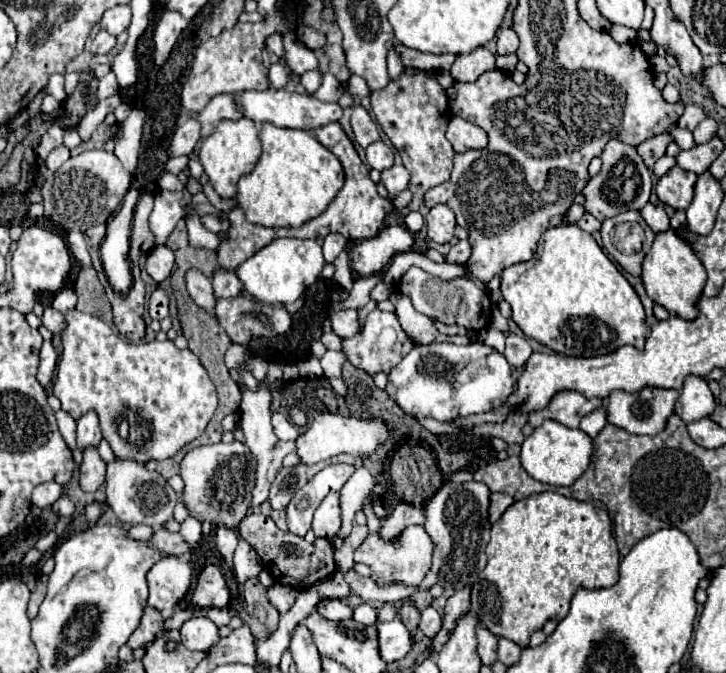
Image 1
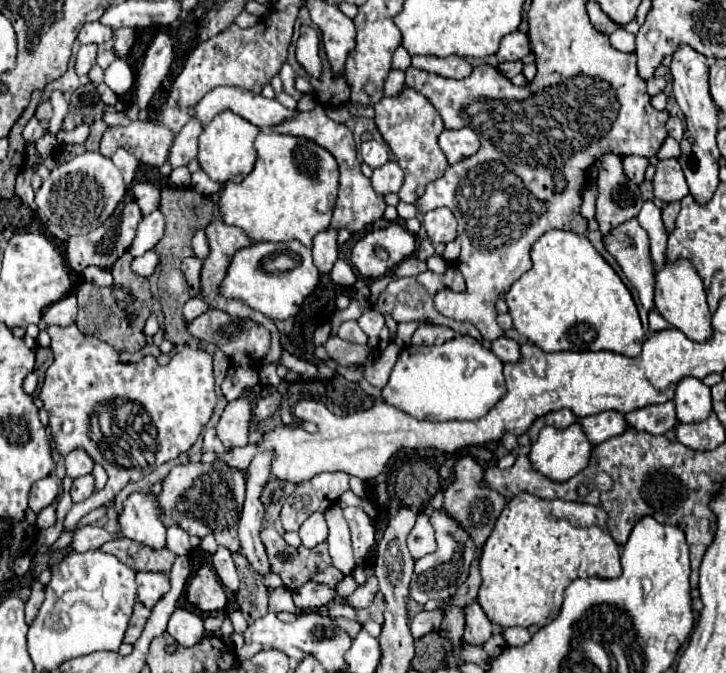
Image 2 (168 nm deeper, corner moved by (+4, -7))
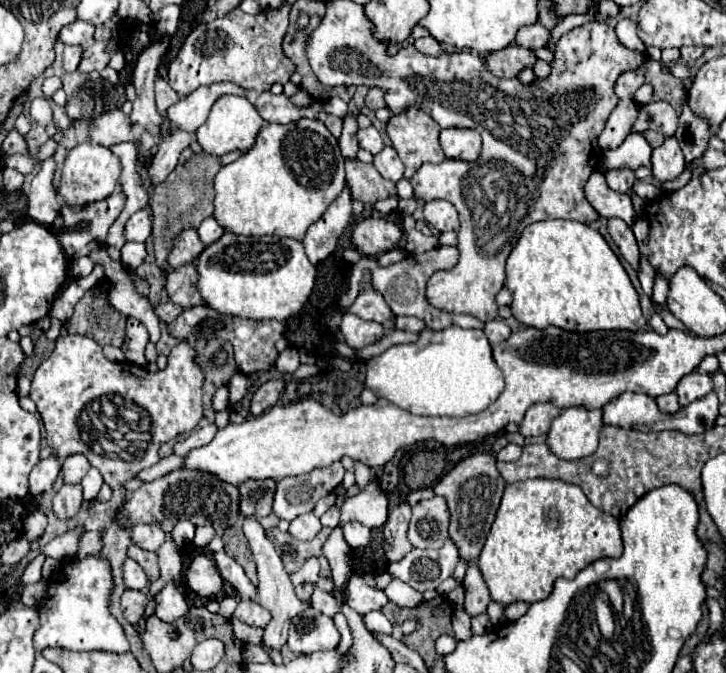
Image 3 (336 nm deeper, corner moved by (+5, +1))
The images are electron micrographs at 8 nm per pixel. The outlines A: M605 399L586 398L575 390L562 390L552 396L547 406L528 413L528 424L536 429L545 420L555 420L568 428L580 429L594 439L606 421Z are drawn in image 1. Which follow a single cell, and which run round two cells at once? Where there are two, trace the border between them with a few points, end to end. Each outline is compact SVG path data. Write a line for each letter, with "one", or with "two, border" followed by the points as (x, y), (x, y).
A: two, border (604, 407), (599, 407), (586, 414), (579, 422), (579, 428)

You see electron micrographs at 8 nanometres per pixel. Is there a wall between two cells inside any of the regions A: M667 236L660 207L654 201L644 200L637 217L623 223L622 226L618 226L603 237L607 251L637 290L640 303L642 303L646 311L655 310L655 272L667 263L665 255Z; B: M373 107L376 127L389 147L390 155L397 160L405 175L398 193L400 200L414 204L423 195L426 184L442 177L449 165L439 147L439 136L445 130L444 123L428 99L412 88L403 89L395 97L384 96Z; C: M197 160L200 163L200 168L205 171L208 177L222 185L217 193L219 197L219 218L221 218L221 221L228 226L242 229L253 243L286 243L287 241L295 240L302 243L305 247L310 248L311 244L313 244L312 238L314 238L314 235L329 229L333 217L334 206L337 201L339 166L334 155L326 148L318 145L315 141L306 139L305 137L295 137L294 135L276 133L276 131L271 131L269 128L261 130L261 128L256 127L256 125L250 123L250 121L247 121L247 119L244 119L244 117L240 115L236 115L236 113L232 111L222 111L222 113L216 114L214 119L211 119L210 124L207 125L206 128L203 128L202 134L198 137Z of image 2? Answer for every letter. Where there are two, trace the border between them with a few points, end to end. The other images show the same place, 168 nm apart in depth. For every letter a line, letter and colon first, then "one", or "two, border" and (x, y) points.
A: two, border (637, 217), (639, 224), (647, 233), (649, 259), (654, 272)
B: one
C: two, border (261, 130), (253, 141), (256, 152), (253, 167), (241, 179), (230, 179), (221, 184)

